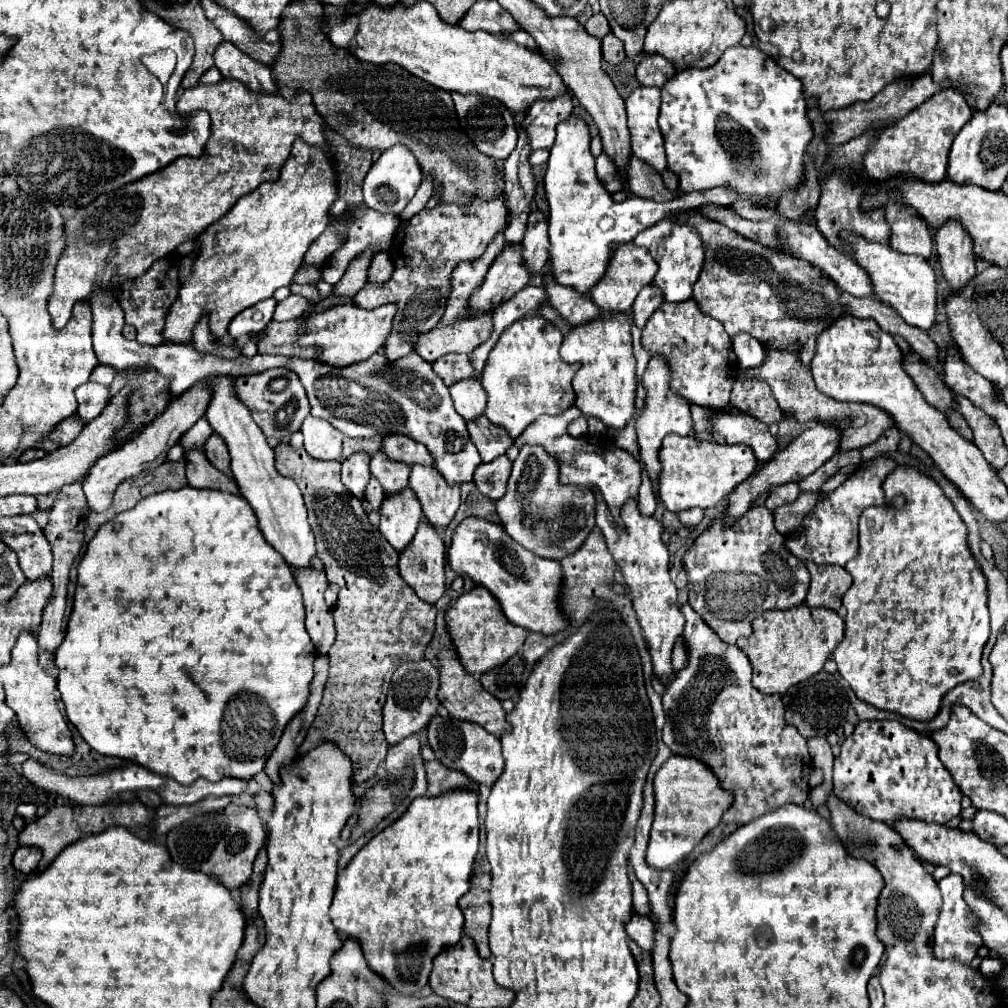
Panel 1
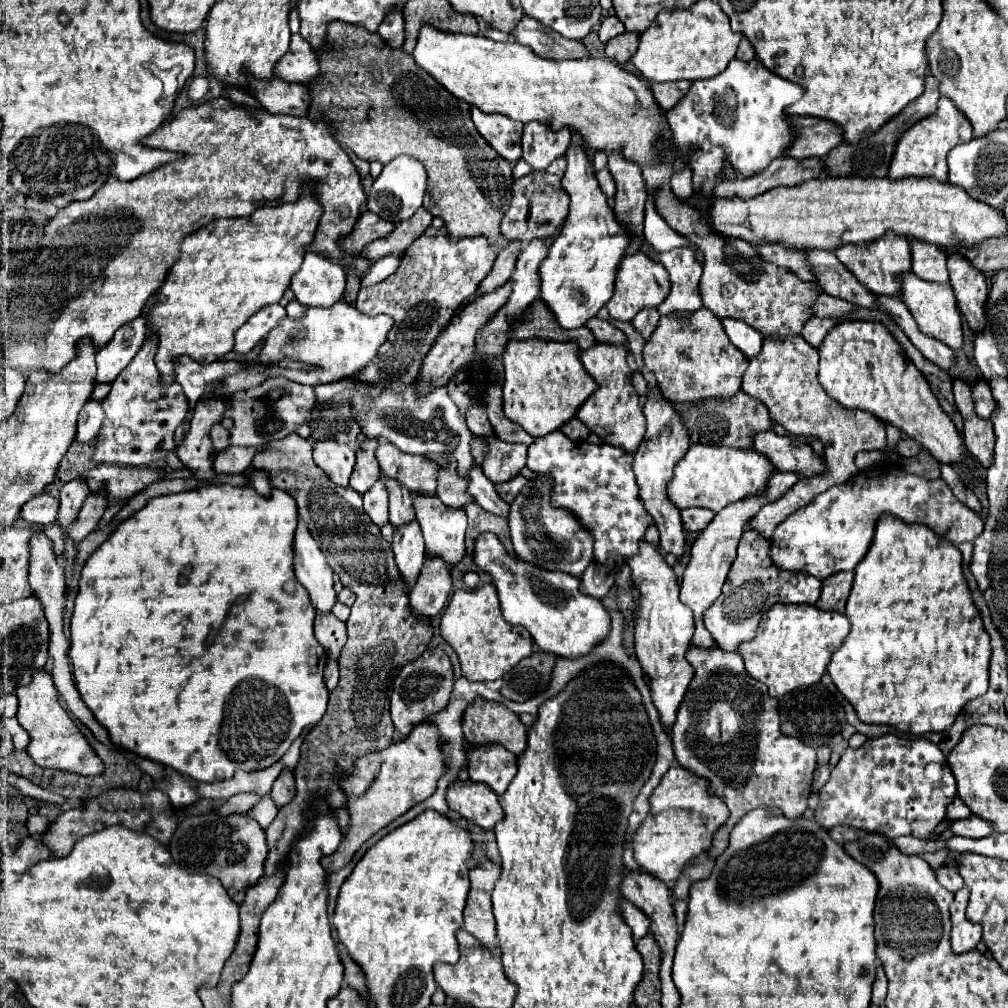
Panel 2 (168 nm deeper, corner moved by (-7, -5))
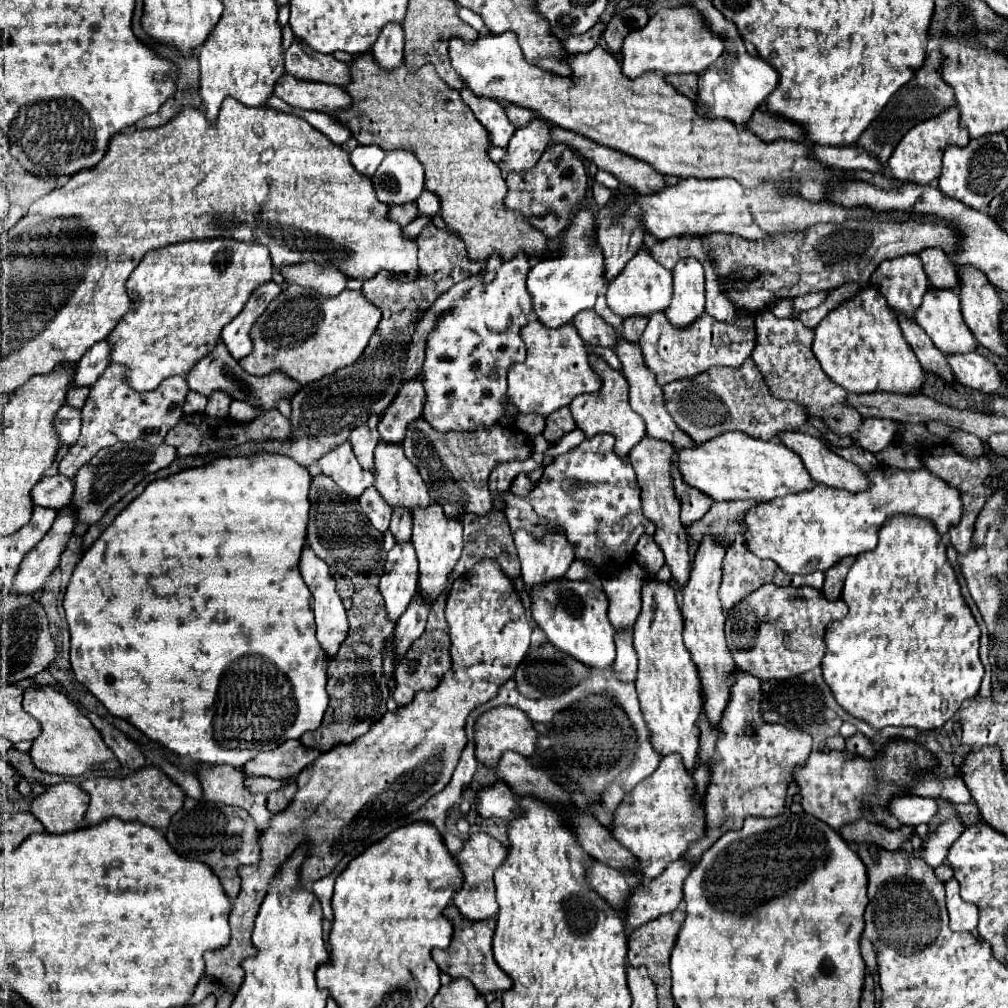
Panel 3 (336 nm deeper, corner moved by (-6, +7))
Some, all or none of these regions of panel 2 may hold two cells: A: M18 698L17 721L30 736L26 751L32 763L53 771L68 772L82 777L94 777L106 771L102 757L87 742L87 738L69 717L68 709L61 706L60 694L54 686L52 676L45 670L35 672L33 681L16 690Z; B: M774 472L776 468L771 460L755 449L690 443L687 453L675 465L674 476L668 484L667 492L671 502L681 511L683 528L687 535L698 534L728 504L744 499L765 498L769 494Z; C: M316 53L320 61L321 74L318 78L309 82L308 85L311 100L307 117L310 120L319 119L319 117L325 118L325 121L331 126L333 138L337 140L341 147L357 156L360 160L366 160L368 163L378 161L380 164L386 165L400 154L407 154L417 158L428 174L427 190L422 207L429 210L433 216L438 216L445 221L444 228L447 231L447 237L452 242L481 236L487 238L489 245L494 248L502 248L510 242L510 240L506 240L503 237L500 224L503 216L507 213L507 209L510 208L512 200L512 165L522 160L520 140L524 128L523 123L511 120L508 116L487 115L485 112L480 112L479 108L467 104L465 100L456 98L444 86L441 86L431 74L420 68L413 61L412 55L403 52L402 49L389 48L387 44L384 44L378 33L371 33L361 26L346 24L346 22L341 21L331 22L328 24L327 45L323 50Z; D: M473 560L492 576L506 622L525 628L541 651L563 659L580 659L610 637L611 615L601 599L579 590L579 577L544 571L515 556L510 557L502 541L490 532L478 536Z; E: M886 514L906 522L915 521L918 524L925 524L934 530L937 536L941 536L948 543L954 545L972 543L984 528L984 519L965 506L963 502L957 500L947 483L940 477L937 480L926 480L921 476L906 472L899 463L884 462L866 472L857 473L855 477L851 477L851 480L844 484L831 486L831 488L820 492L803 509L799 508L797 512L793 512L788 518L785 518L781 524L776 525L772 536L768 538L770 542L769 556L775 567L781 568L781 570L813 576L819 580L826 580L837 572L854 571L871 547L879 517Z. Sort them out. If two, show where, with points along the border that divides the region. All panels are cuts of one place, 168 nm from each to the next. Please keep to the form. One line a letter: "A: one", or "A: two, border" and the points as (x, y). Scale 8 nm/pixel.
A: one
B: two, border (680, 510), (685, 507), (696, 506), (706, 507), (716, 512)
C: two, border (471, 106), (469, 109), (470, 118), (478, 133), (504, 159), (507, 159), (512, 164)
D: one
E: one

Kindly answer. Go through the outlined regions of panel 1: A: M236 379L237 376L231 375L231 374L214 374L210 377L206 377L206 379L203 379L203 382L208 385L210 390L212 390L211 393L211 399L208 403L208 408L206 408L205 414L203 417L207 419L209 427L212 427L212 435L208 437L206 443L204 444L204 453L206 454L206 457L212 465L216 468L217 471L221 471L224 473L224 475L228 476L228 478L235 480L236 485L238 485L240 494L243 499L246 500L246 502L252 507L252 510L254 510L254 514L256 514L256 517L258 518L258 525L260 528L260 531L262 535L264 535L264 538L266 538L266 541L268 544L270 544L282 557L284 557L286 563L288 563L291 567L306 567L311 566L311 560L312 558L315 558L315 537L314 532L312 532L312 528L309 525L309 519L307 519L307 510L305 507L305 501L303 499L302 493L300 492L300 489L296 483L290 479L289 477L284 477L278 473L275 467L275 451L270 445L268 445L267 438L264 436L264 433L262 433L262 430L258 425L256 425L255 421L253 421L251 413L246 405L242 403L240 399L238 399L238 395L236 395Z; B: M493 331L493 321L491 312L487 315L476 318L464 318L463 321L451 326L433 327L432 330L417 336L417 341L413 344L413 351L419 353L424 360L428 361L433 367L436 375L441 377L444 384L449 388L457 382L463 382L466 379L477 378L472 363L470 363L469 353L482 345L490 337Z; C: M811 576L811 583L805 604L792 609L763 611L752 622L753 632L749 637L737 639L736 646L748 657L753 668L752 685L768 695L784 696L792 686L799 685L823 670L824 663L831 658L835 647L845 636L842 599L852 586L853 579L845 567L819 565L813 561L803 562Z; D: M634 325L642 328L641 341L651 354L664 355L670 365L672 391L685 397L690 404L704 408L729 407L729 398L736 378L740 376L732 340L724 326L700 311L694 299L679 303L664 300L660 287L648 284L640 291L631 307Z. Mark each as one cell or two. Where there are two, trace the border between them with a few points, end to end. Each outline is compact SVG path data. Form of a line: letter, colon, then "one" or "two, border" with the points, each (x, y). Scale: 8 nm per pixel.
A: two, border (212, 432), (217, 434), (225, 443), (234, 479)
B: two, border (467, 354), (447, 353), (430, 363)
C: two, border (804, 604), (813, 607), (823, 606), (839, 612)
D: two, border (665, 302), (647, 319), (642, 328)

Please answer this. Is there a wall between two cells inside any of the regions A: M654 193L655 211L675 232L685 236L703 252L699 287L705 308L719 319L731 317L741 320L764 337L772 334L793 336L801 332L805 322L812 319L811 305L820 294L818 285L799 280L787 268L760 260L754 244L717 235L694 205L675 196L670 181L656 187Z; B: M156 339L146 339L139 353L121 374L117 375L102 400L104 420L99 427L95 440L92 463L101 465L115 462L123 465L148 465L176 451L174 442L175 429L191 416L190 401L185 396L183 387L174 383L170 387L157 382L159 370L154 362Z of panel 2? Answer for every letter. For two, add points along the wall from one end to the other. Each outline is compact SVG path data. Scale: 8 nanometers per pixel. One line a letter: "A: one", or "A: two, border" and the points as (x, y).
A: one
B: one

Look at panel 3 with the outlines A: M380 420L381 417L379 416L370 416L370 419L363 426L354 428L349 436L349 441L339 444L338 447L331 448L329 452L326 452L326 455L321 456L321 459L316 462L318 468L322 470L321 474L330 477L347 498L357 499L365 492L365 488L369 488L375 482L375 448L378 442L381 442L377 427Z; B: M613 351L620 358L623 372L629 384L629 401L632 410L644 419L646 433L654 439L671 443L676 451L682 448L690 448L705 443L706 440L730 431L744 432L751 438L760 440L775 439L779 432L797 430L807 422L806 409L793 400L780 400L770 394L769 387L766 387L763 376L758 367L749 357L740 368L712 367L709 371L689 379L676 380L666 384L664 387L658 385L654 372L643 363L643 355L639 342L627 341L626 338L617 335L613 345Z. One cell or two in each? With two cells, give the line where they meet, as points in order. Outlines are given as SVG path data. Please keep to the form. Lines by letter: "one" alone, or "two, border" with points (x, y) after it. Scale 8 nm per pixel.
A: two, border (349, 441), (357, 463), (362, 468), (373, 472)
B: two, border (662, 387), (662, 399), (665, 410), (695, 444)

